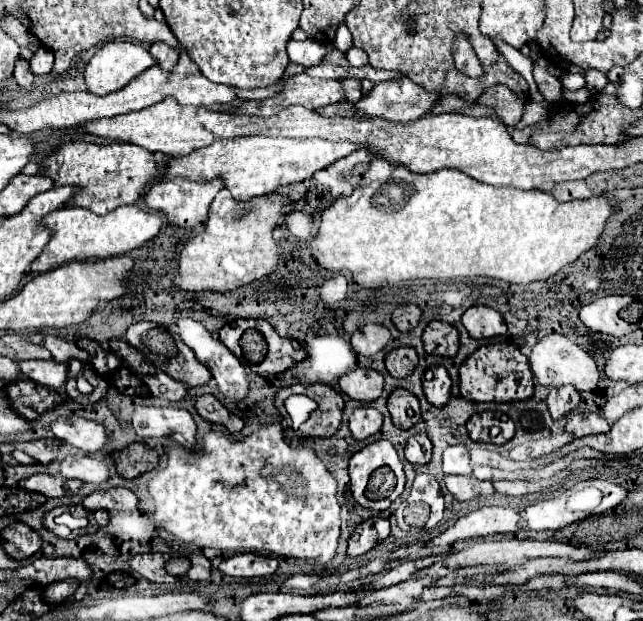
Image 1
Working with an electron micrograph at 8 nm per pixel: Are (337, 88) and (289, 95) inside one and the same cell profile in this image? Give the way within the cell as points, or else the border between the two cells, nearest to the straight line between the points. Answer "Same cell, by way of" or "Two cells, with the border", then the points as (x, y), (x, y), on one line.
Same cell, by way of (313, 91)

